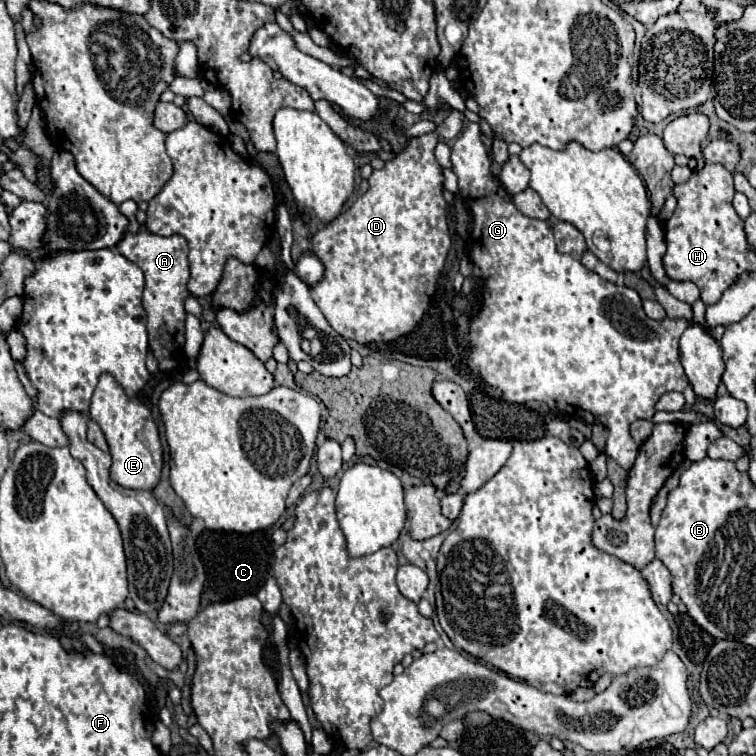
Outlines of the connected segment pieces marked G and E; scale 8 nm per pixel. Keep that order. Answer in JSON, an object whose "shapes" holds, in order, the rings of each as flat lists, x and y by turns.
{"shapes":[[[468,124,466,128,464,128,464,132,456,138,456,142,454,142,454,146,452,146,452,154,450,154,450,160,452,160,452,172,458,176,458,190,460,190,460,194,462,196,466,196,466,202,470,204,470,210,472,210,472,218,474,218,474,230,472,230,472,240,474,240,474,244,480,248,480,252,478,254,472,254,472,262,482,270,482,280,484,280,484,285,482,287,482,305,480,311,476,316,471,319,470,322,470,332,468,332,468,342,472,344,470,346,470,352,468,352,468,358,462,362,462,366,464,368,468,368,472,374,478,374,486,384,490,384,490,386,494,386,494,388,500,388,502,390,502,401,509,404,526,404,528,400,538,400,538,402,544,402,544,404,548,404,552,410,562,410,562,412,566,412,566,414,572,414,572,416,578,416,578,418,584,418,588,424,604,424,606,428,608,428,608,432,610,432,610,438,606,442,605,452,612,460,616,460,624,470,630,470,632,468,632,464,634,464,634,460,636,460,636,456,638,456,639,446,632,440,632,436,630,436,630,432,628,432,628,428,630,428,630,424,634,422,634,420,640,420,640,418,652,418,652,414,656,412,654,410,654,404,658,402,658,398,662,396,662,394,666,394,666,392,672,392,672,390,676,390,676,392,682,392,684,388,686,388,686,384,688,384,688,378,686,378,686,374,684,374,684,368,682,368,682,364,678,362,678,340,680,340,680,336,682,336,682,332,686,330,686,326,690,324,690,322,686,322,686,320,672,320,672,318,664,318,662,321,656,322,656,320,650,320,646,314,644,314,644,310,642,310,642,300,640,300,640,296,638,296,638,292,636,290,632,290,632,288,628,288,628,286,618,286,618,284,612,284,612,282,608,282,608,280,604,280,604,278,600,278,596,272,590,272,588,268,584,268,582,264,580,264,580,260,576,260,574,256,570,256,570,254,560,254,560,252,556,252,556,244,554,244,554,236,552,236,552,228,544,222,544,220,536,220,536,218,528,218,528,216,524,216,516,206,514,206,514,202,512,202,512,194,508,194,506,192,506,188,500,184,500,180,492,174,492,154,490,154,490,150,484,146,484,142,480,140,480,126,478,124]],[[102,374,92,396,90,418,98,422,110,446,112,480,124,488,152,490,162,476,162,444,152,412,142,402,130,400,110,374]]]}

